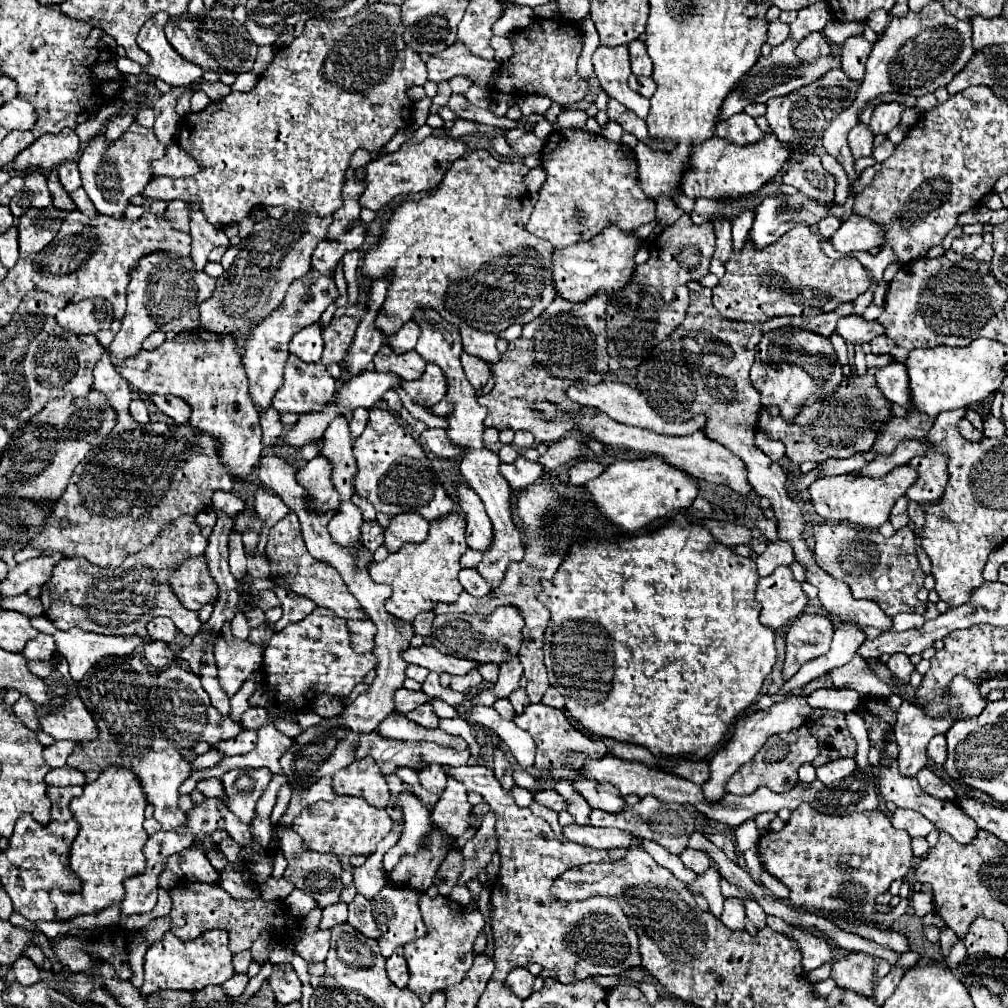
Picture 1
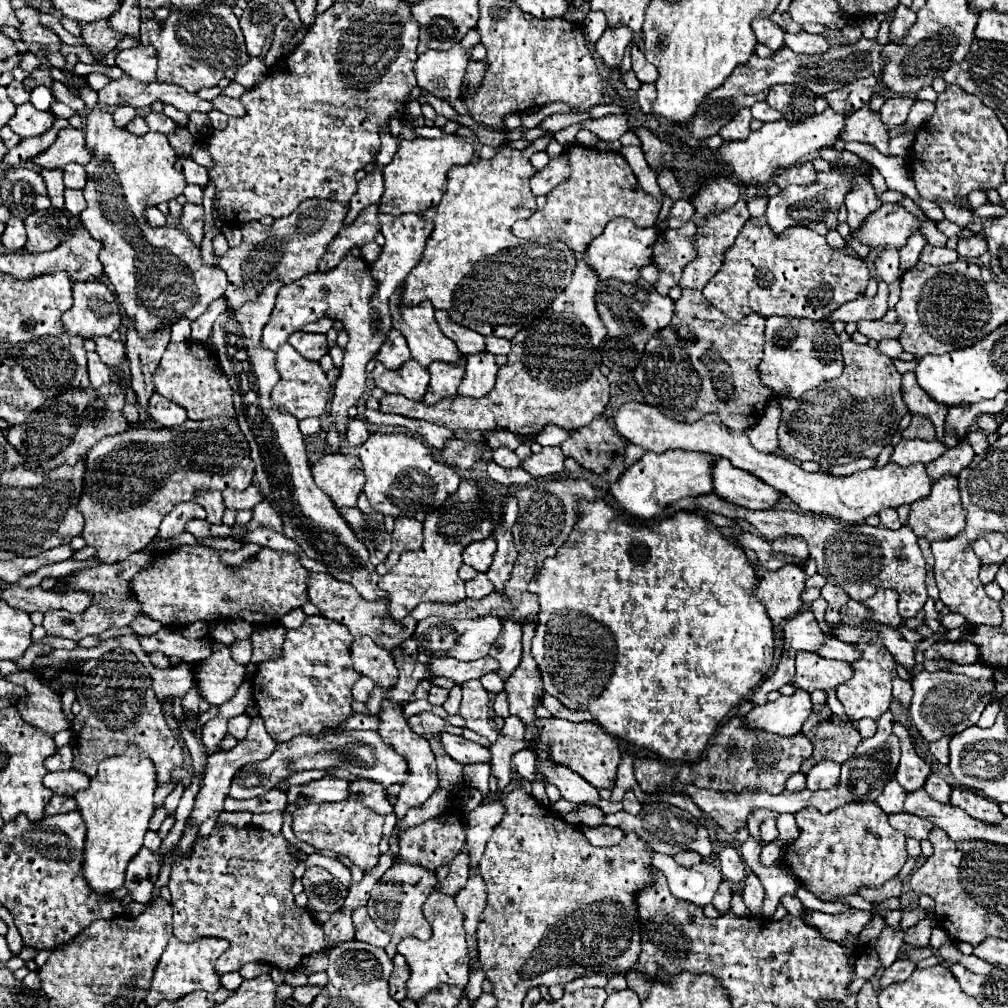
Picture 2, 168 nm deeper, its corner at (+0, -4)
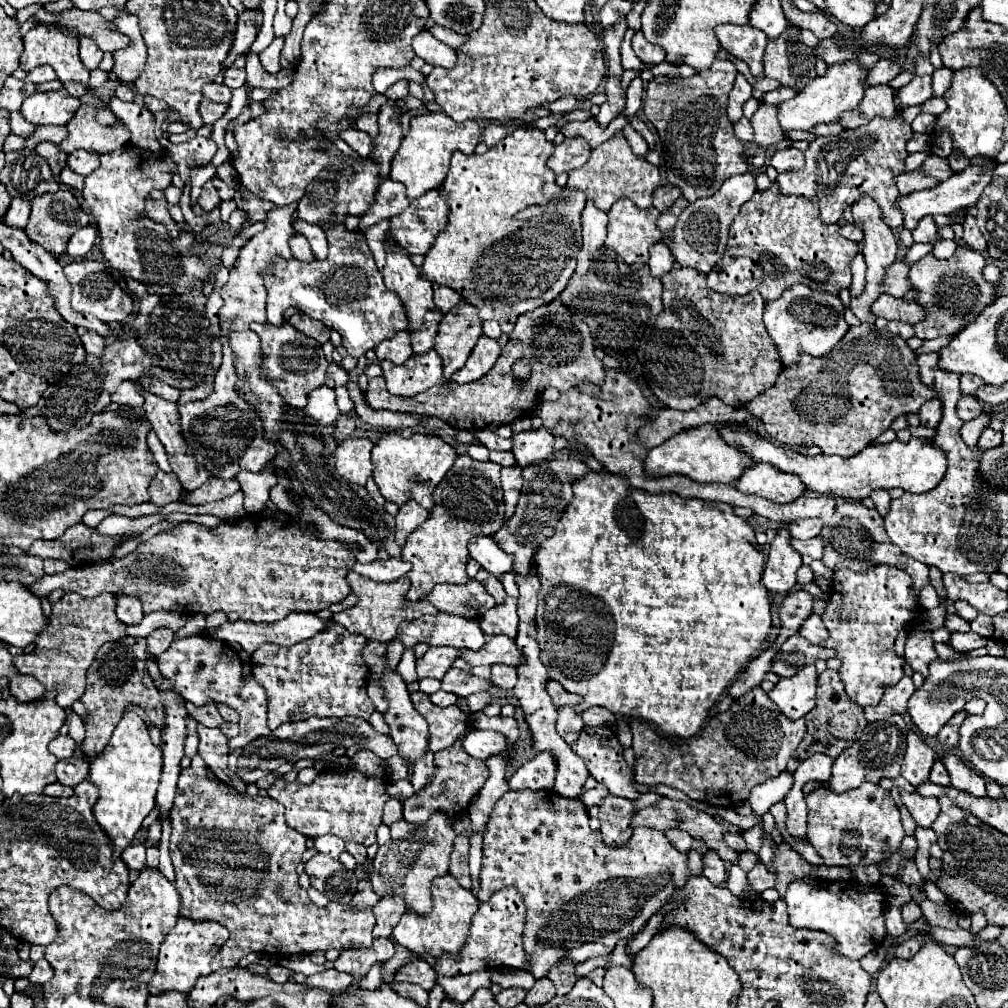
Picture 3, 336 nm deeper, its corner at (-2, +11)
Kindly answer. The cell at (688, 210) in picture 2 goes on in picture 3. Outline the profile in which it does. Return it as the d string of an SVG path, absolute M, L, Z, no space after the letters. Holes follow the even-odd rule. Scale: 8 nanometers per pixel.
M663 185L655 191L653 195L653 207L657 207L661 213L669 211L669 207L681 197L681 189L673 187L673 185Z

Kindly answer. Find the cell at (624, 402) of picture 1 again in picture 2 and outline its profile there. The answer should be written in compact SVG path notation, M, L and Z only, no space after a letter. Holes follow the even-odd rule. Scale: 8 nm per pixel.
M627 402L615 412L613 422L619 434L627 438L631 444L637 444L655 454L663 454L667 450L691 450L691 452L723 456L731 460L735 468L741 468L757 476L765 484L789 496L803 512L817 514L817 516L831 516L845 522L863 522L867 516L879 514L883 508L899 508L903 504L913 504L921 498L927 498L933 486L923 464L911 464L903 468L899 464L889 462L881 468L863 470L849 476L833 476L823 470L805 472L799 464L793 464L791 460L783 456L755 450L745 432L729 430L725 424L721 424L717 414L705 414L701 420L687 424L687 422L677 422L673 418L663 416L655 406Z

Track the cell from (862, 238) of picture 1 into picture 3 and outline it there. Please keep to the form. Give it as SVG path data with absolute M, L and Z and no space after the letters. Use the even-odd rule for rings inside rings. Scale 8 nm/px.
M971 165L965 171L955 173L953 177L939 183L935 189L923 189L923 191L913 191L909 195L899 195L897 209L901 209L901 213L903 213L903 229L913 231L917 227L917 221L925 215L939 215L939 213L947 215L947 213L955 213L959 209L967 209L967 207L975 205L979 195L983 193L983 189L989 183L991 183L991 173L981 173L979 167Z

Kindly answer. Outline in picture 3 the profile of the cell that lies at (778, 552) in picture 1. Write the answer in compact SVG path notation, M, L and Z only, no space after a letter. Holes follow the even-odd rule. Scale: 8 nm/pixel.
M797 519L797 521L791 521L791 523L785 523L785 527L789 529L791 537L811 539L811 537L817 537L821 533L823 523L819 519Z

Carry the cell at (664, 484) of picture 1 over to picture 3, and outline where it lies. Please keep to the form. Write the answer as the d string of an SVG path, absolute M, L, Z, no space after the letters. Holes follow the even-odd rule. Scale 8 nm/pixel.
M707 423L701 427L693 427L681 431L661 443L659 447L649 449L645 457L645 475L649 477L669 477L669 475L685 475L697 483L731 483L735 481L753 459L745 453L729 447L717 431L715 423Z

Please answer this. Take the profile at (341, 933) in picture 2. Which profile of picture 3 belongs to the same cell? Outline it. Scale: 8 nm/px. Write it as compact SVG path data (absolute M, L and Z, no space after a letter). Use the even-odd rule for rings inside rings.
M359 881L357 893L353 895L351 905L357 907L357 909L367 909L367 907L373 907L379 899L381 899L381 897L373 891L373 887L371 887L369 881Z

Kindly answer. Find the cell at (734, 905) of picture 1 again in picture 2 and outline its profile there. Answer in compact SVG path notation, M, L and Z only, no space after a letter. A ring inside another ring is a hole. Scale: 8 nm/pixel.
M723 880L723 882L719 884L717 894L715 894L715 898L713 898L713 906L715 906L721 914L725 914L725 912L729 910L729 906L731 906L731 884L729 884L727 880Z

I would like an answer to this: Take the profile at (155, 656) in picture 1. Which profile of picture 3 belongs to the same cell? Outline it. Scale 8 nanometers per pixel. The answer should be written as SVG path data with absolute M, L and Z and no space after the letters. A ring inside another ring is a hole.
M155 629L149 637L147 637L147 651L155 657L159 657L173 641L175 633L171 629Z

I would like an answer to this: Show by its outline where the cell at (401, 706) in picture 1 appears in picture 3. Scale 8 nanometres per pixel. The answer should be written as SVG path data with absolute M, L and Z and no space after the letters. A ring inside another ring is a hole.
M449 669L449 673L445 673L445 677L441 679L441 689L451 691L459 697L487 691L489 687L491 687L491 681L479 679L479 677L471 675L469 671L461 671L461 669Z

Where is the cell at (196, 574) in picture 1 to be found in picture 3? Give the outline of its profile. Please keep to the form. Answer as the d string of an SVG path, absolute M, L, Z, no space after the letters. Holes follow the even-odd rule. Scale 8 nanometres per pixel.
M245 515L241 517L239 521L235 523L221 523L219 527L203 527L203 525L197 525L197 523L181 523L177 525L173 531L169 533L159 533L155 535L153 539L141 543L133 553L129 553L127 557L121 557L121 559L111 559L109 563L95 563L95 565L85 565L81 569L67 569L63 573L55 573L55 575L43 575L41 581L37 581L37 585L29 585L27 589L31 593L35 593L37 597L49 597L55 589L61 589L63 593L79 593L81 597L97 597L101 593L113 593L113 595L133 595L133 597L139 597L143 601L143 611L145 615L147 613L153 613L153 611L177 611L181 615L189 615L189 613L213 613L213 611L223 611L223 613L231 613L235 611L239 615L239 619L245 619L245 621L265 621L265 623L273 623L273 621L279 621L283 619L287 613L291 611L319 611L319 609L327 609L331 603L341 603L347 595L349 595L349 585L345 583L345 575L349 573L351 565L355 563L355 557L351 551L347 551L341 543L337 541L321 541L321 539L315 539L313 533L305 533L301 531L297 525L285 525L285 527L275 527L273 525L273 519L267 517L267 515Z

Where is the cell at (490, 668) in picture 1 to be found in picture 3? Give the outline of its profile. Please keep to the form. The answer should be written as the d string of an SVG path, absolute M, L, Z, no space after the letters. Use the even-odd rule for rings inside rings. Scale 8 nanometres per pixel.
M491 665L491 681L493 681L493 685L497 685L501 689L513 689L513 685L517 681L515 667L509 667L509 665Z

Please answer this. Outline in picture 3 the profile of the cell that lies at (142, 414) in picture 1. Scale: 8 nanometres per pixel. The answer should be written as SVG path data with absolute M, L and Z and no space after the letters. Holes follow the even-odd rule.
M123 381L119 385L119 389L111 395L111 399L119 405L129 405L129 407L141 407L143 405L143 397L135 391L133 381Z

